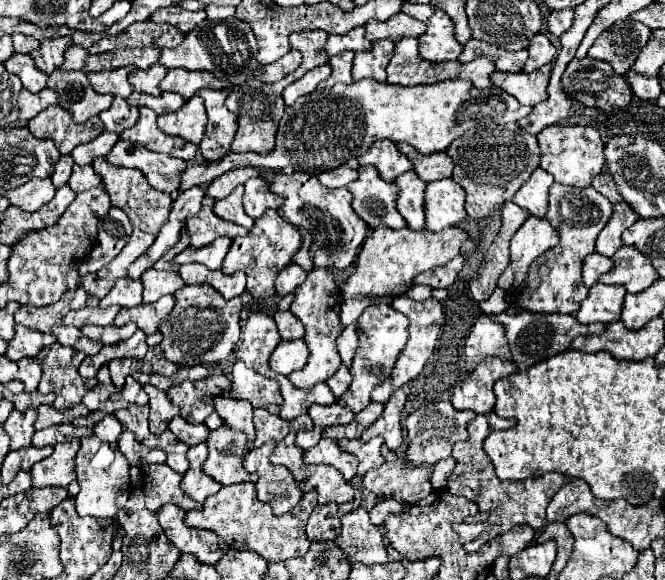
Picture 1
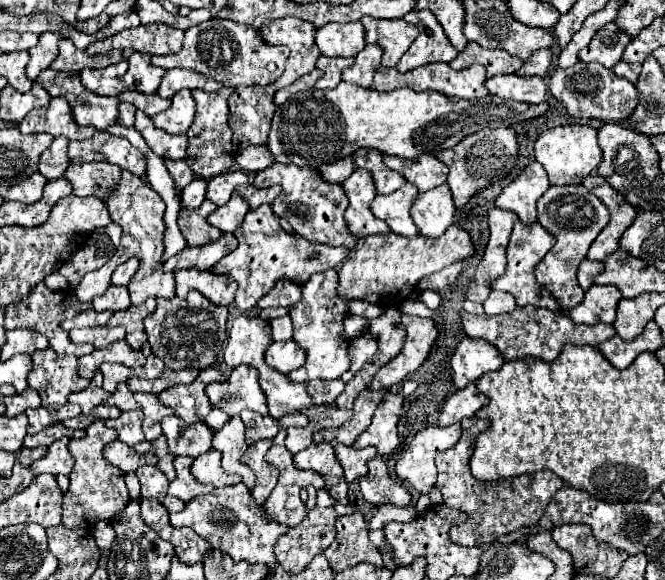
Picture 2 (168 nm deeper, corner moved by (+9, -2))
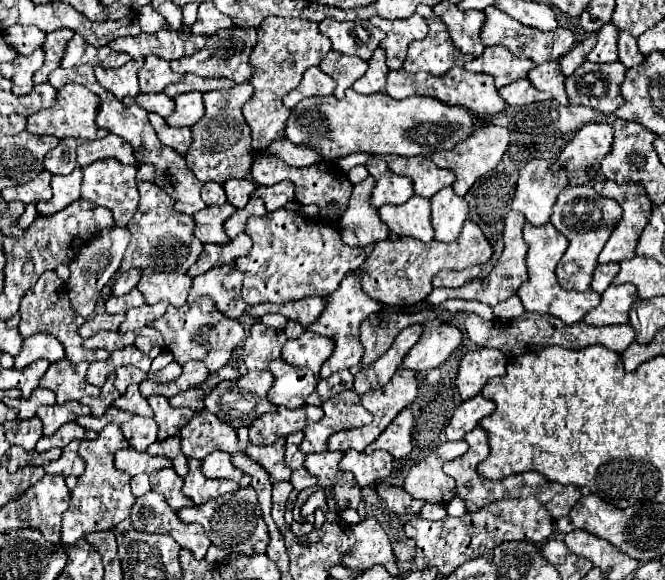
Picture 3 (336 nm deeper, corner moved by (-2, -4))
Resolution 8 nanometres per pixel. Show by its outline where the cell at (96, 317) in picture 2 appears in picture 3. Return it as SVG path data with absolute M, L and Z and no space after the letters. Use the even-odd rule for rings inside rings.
M100 313L100 315L90 317L90 319L80 327L80 335L86 339L86 337L96 335L96 333L102 331L102 329L106 329L106 331L116 331L122 321L124 321L124 313L120 313L120 315Z

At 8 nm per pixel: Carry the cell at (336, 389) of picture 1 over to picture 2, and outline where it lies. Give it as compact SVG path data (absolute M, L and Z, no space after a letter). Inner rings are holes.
M333 379L333 381L309 381L307 389L313 397L315 405L325 405L325 403L335 403L337 395L341 395L345 383L341 379Z

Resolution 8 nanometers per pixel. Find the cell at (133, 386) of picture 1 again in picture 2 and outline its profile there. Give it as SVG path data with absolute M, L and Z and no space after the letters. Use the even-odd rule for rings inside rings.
M125 383L117 385L117 391L115 391L115 393L113 393L105 403L107 403L107 405L115 405L115 407L119 407L121 411L139 409L139 405L137 405L137 401L135 401L133 393L127 389L127 385L125 385Z

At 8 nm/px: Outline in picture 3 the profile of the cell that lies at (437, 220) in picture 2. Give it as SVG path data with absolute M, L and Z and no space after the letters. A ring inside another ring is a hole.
M452 187L440 189L432 199L432 227L436 241L454 241L464 221L468 219L468 203L464 197L458 197Z

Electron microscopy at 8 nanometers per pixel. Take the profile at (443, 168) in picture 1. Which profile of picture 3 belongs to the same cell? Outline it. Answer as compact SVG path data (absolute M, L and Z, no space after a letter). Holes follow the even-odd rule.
M386 157L386 161L392 173L410 177L414 193L426 199L454 183L452 171L436 167L430 157Z

